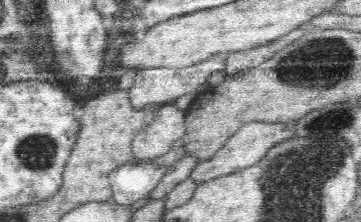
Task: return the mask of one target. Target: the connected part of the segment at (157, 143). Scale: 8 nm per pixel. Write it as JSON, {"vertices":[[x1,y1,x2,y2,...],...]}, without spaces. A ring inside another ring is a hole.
{"vertices":[[173,103,160,105,155,120,133,138,131,149,135,162,153,159,171,151,175,141,185,135,187,115,187,110,178,109]]}

